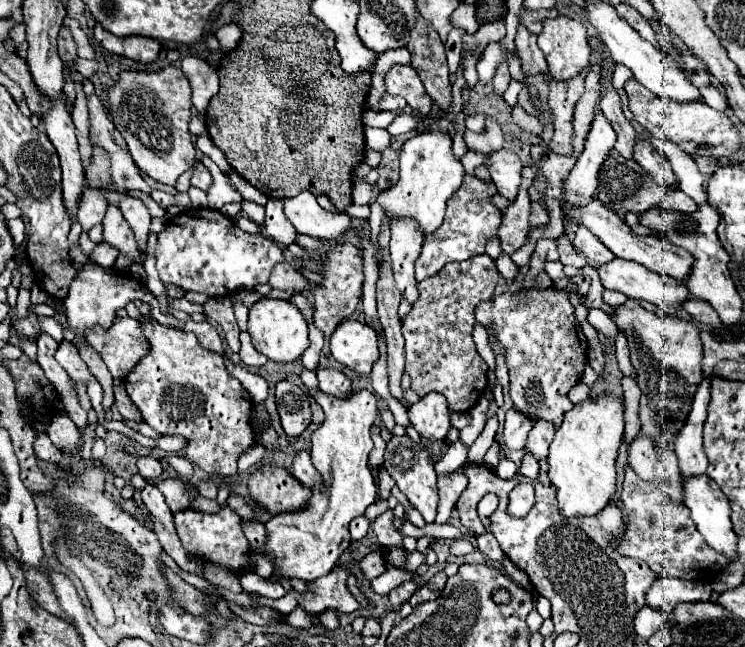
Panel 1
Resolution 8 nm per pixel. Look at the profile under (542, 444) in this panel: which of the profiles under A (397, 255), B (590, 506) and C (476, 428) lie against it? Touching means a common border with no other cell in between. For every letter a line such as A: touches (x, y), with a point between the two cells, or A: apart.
A: apart
B: touches (550, 444)
C: apart

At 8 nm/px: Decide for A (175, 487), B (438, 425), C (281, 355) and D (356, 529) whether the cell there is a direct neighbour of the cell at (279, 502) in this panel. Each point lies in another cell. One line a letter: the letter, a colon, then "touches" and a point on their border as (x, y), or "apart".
A: apart
B: apart
C: apart
D: apart

